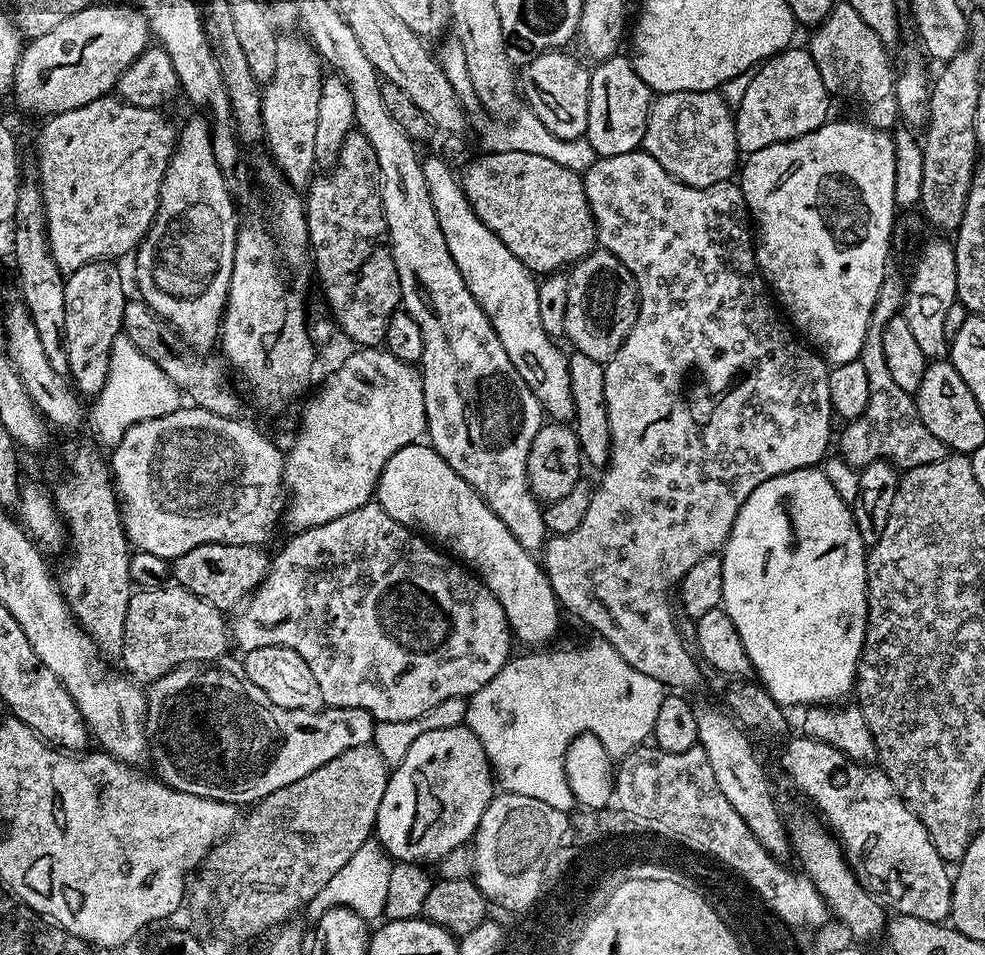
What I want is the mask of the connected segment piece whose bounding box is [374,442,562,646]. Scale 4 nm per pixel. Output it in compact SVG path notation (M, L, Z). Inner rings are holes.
M417 442L398 450L398 454L394 454L394 458L390 458L390 462L386 462L382 470L380 480L376 483L374 500L382 506L382 510L386 510L386 514L390 514L390 518L423 534L479 576L492 591L494 598L498 598L508 619L508 627L519 643L521 640L524 644L532 644L528 646L544 646L547 645L544 644L547 640L555 638L556 631L560 628L562 609L537 557L527 552L514 538L514 534L510 534L510 530L502 526L502 518L498 518L494 510L488 508L483 498L438 455L435 448L427 443Z

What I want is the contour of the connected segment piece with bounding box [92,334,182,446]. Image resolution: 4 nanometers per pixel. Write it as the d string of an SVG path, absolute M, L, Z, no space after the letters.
M121 334L114 338L110 350L110 366L108 377L102 390L94 398L96 404L92 408L92 432L107 446L115 446L122 434L130 430L138 422L146 422L150 418L158 418L170 414L181 407L182 393L180 389L166 378L162 372L150 361L134 343Z

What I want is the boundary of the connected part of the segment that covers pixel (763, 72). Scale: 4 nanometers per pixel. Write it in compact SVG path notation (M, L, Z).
M789 46L761 63L740 104L735 105L736 146L741 153L757 152L766 146L774 146L799 136L805 136L829 123L830 94L822 82L822 74L818 74L818 66L814 66L814 58L808 52L807 47L796 47Z

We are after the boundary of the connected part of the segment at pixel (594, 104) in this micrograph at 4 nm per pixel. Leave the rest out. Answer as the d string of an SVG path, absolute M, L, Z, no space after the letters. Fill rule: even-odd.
M614 55L599 61L595 67L590 72L588 121L584 131L588 145L596 151L597 157L635 152L644 143L654 93L638 76L627 55Z

